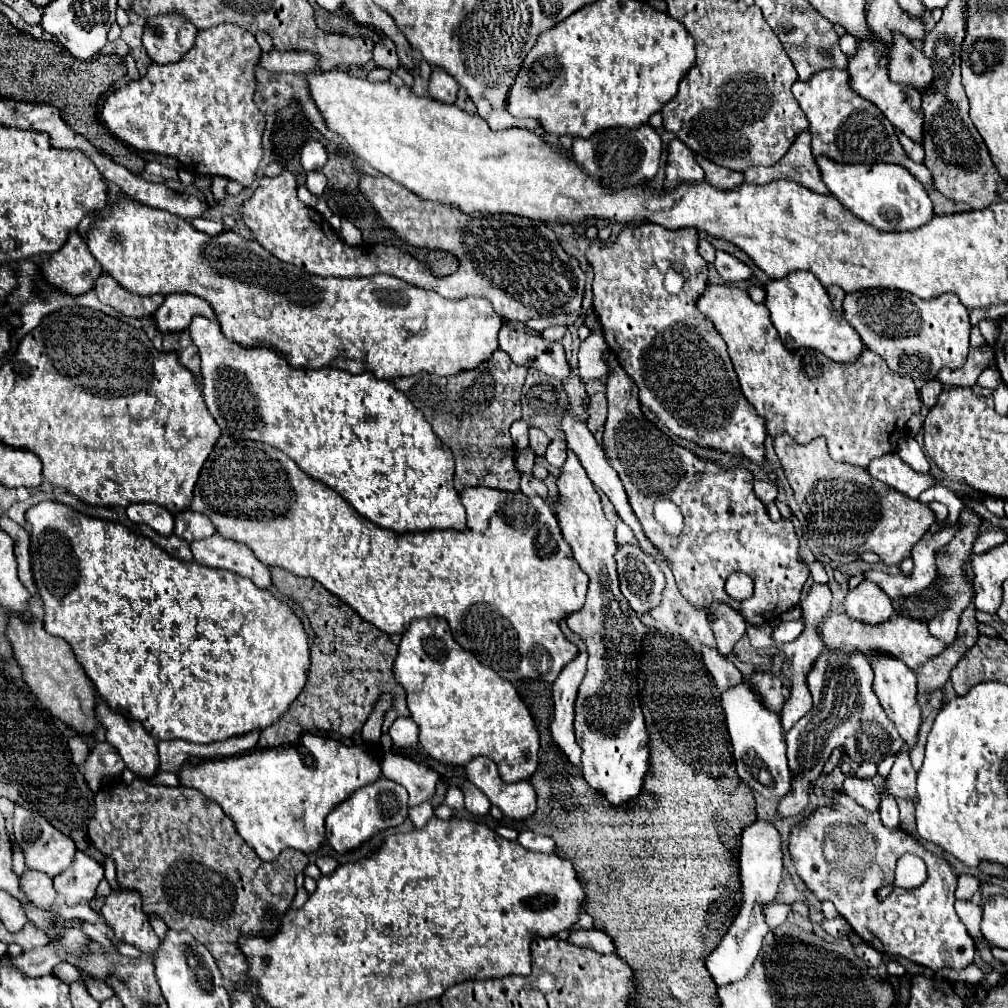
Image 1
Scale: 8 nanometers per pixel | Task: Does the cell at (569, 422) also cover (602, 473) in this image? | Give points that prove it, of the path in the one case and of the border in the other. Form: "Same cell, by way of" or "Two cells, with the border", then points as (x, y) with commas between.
Same cell, by way of (571, 432)

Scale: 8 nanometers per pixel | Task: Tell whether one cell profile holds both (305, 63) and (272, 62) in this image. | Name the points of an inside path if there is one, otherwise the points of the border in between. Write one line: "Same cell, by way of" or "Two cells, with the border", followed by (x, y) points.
Same cell, by way of (297, 64)

